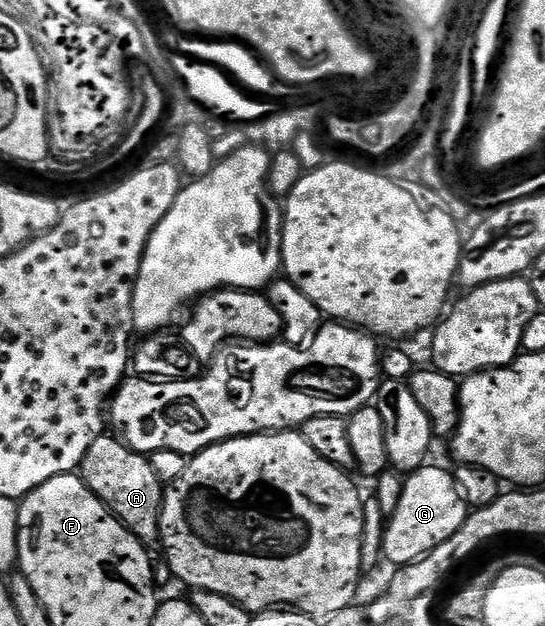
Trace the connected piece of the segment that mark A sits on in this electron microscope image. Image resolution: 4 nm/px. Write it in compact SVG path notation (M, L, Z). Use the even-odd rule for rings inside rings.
M102 435L91 443L79 476L91 490L112 511L115 516L136 535L146 549L158 548L161 539L161 499L163 483L151 471L151 463L144 453L136 453L116 435Z

